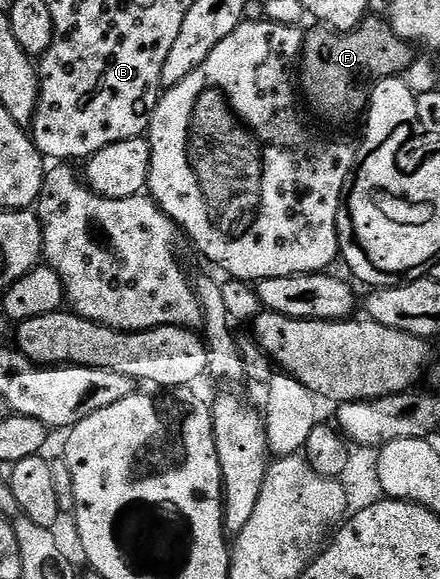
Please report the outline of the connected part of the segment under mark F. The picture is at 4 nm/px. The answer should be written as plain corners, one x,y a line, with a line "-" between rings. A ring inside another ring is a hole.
368,16
365,17
363,22
359,22
358,25
353,28
353,30
346,30
346,31
338,31
333,30
323,24
316,24
313,25
313,30
310,29
304,35
304,52
302,55
302,65
299,67
298,70
298,82
299,85
302,87
302,94
308,97
308,102
312,105
312,110
314,113
317,114
320,118
325,118
328,122
333,122
336,126
348,126
351,124
352,121
355,120
356,117
363,115
365,111
368,109
368,103
370,101
370,88
375,86
377,82
383,80
383,78
399,78
412,65
411,61
404,60
402,58
398,58
398,48
402,48
407,46
408,42
405,38
400,38
394,32
394,28
392,27
391,21
385,20
383,17
380,16

